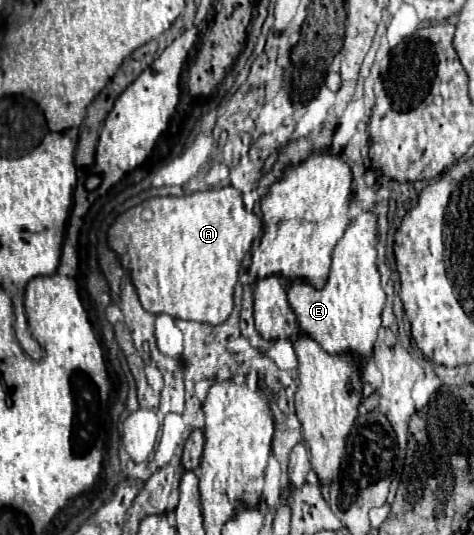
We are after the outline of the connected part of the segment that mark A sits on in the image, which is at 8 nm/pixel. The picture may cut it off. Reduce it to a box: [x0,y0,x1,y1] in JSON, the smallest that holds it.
[108,188,262,324]

